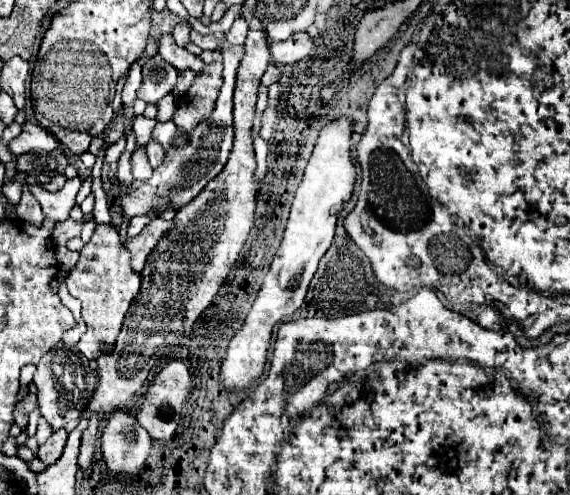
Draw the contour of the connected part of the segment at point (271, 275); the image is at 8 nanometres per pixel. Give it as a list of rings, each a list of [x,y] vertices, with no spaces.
[[[346,116],[332,120],[320,132],[316,148],[310,156],[310,166],[306,166],[306,182],[300,182],[296,190],[282,244],[262,282],[258,298],[244,320],[244,326],[234,334],[228,344],[226,358],[220,368],[220,384],[226,390],[246,390],[262,376],[274,324],[278,324],[286,316],[292,316],[304,302],[308,284],[318,268],[320,258],[326,254],[334,240],[336,220],[344,204],[350,200],[356,182],[356,168],[350,156],[350,136],[352,118]]]

